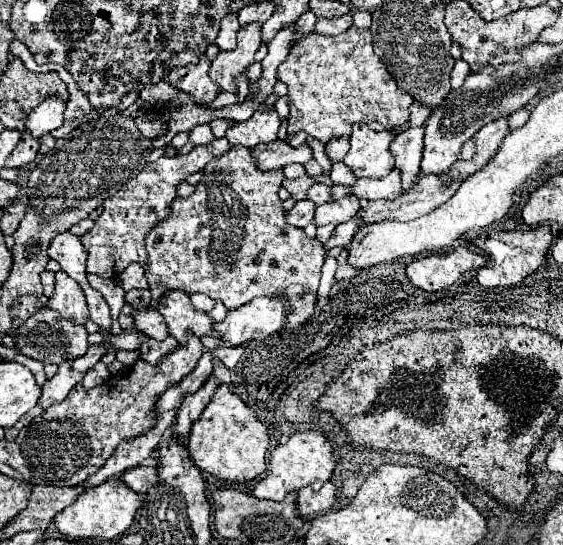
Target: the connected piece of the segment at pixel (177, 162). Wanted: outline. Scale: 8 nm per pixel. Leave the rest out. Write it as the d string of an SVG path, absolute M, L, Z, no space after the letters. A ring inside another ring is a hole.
M219 138L219 140L213 140L211 144L195 146L189 154L177 154L173 157L163 155L155 162L147 162L133 180L125 182L115 194L105 198L103 212L101 216L97 216L95 226L81 236L81 242L88 254L87 273L114 279L131 262L145 264L147 254L145 254L143 240L151 230L151 226L155 226L159 220L163 220L169 214L171 202L177 196L177 184L183 182L185 176L201 172L211 158L221 156L229 148L231 144L227 142L227 138Z

